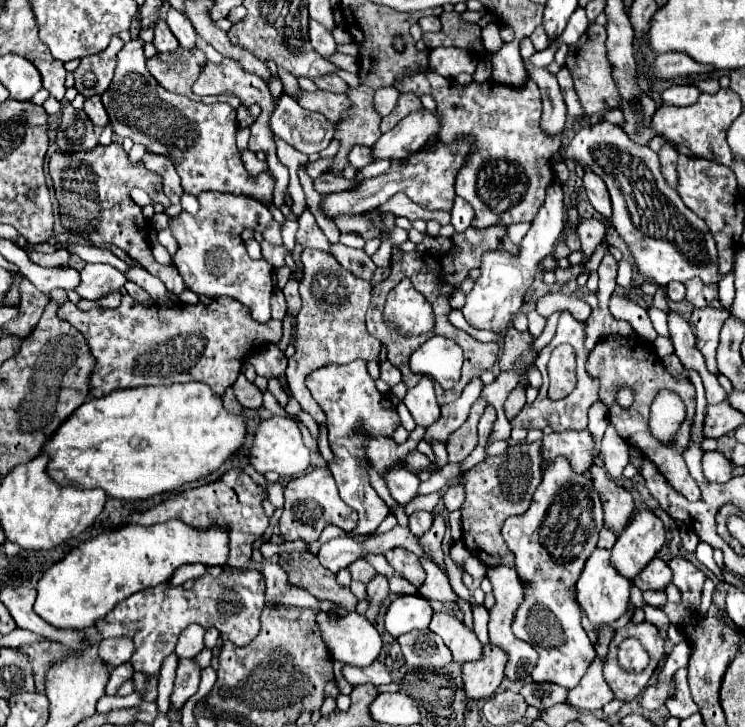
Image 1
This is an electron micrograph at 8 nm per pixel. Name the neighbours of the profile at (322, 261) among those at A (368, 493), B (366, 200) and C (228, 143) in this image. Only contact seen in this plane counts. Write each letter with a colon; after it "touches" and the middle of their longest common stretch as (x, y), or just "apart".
A: touches (321, 367)
B: apart
C: apart

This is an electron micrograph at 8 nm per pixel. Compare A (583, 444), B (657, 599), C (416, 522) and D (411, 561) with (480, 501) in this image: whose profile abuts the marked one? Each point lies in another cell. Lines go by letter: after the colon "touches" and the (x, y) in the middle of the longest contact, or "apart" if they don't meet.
A: touches (540, 456)
B: apart
C: apart
D: apart

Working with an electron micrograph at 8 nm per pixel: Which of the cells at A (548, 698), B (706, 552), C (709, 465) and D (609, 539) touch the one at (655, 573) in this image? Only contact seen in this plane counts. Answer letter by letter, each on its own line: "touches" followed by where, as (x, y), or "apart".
A: apart
B: apart
C: apart
D: apart

